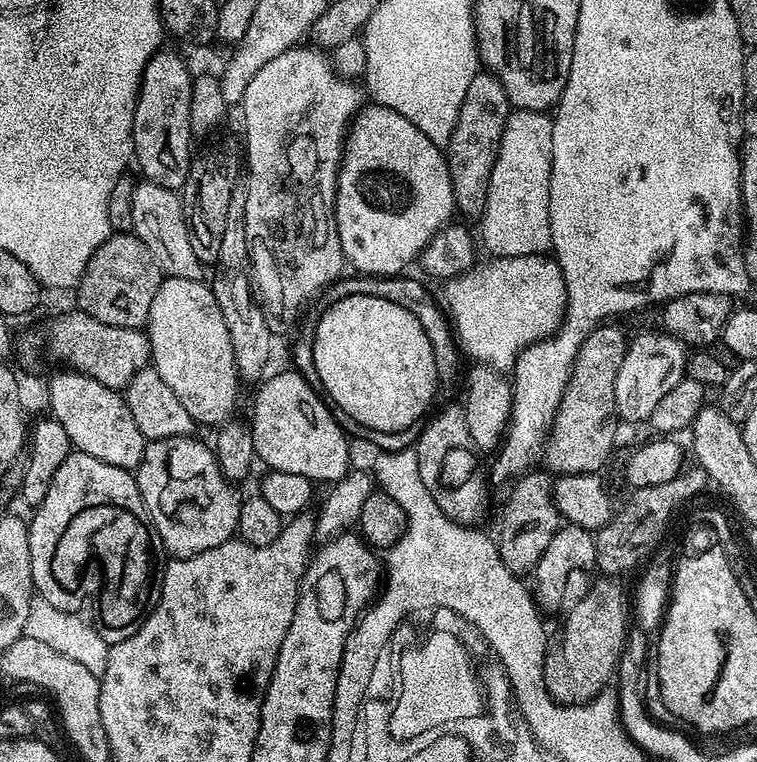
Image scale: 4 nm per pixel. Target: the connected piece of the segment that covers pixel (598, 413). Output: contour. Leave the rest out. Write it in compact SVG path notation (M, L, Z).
M605 322L589 334L572 363L572 380L564 391L556 422L542 449L542 464L549 473L561 476L599 473L616 444L618 413L614 378L618 378L618 369L622 367L622 358L626 358L628 349L626 335L616 324L619 323Z

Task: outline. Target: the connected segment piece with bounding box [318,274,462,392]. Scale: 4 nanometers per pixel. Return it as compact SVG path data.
M363 274L345 275L339 280L332 281L323 292L320 293L318 300L321 305L327 306L338 302L347 296L369 296L370 298L386 298L386 302L398 302L402 310L410 310L414 318L422 322L422 330L426 330L426 338L430 338L430 350L434 350L434 362L436 363L436 379L439 387L448 392L456 388L456 383L461 383L462 368L460 372L460 360L462 352L458 347L458 341L450 327L450 321L441 305L432 301L432 296L428 293L428 288L423 284L423 279L415 280L409 274L398 276L366 276Z

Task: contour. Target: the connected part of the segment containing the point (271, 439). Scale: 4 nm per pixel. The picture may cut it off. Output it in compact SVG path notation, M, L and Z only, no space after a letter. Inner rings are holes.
M276 372L272 377L270 376L259 385L261 388L257 390L256 397L252 400L250 429L253 436L255 459L260 464L264 463L265 469L273 472L302 474L302 478L310 478L314 482L341 480L350 470L350 464L348 464L348 443L350 440L336 421L336 417L333 416L331 407L322 399L321 393L315 387L312 389L298 373Z

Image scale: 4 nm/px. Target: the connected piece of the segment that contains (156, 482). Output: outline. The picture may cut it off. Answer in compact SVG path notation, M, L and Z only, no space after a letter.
M191 435L147 441L142 462L134 469L142 502L162 538L165 553L181 560L202 554L202 550L214 550L214 546L222 546L222 542L233 539L237 535L240 513L241 497L236 496L235 490L232 489L235 488L233 481L224 476L216 460L215 451L196 439L195 435Z

